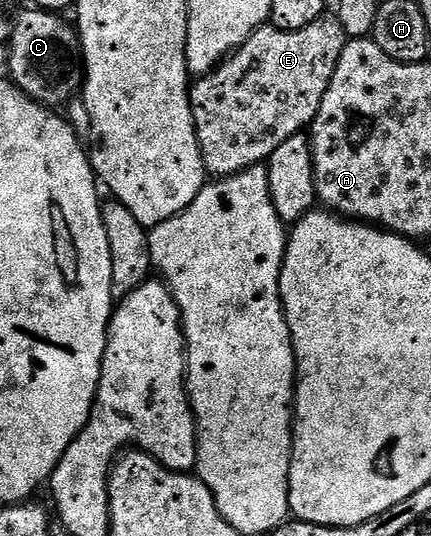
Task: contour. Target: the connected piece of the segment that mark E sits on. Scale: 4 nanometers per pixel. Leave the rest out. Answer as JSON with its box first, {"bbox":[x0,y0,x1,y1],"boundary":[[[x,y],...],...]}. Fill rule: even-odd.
{"bbox":[190,16,349,179],"boundary":[[[322,16],[301,30],[280,30],[265,24],[232,51],[212,73],[197,77],[191,83],[190,93],[205,171],[222,179],[251,166],[267,163],[272,153],[286,144],[290,136],[307,131],[318,116],[326,88],[330,88],[334,68],[338,68],[338,60],[349,40],[335,16]]]}

